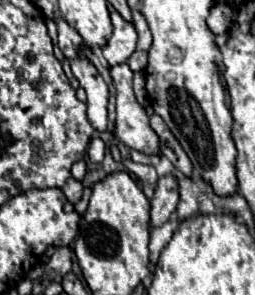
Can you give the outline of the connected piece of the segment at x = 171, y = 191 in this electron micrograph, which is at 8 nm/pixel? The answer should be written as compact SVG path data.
M173 174L159 178L155 196L151 198L151 228L163 226L169 216L175 212L179 202L179 190L177 190L177 178Z

